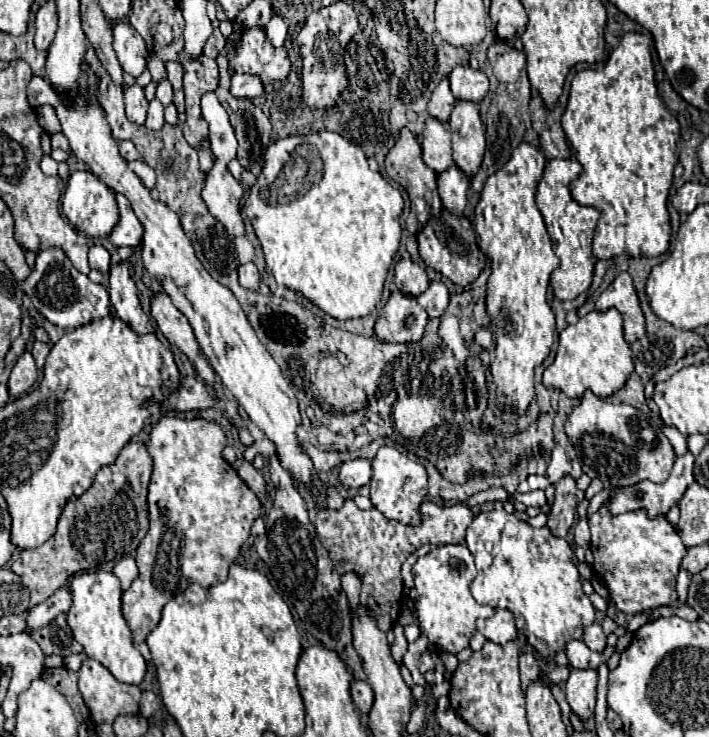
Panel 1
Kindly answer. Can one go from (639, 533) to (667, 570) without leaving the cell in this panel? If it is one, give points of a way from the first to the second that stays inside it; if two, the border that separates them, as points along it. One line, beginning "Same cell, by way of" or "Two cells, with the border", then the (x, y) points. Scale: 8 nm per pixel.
Same cell, by way of (653, 552)

